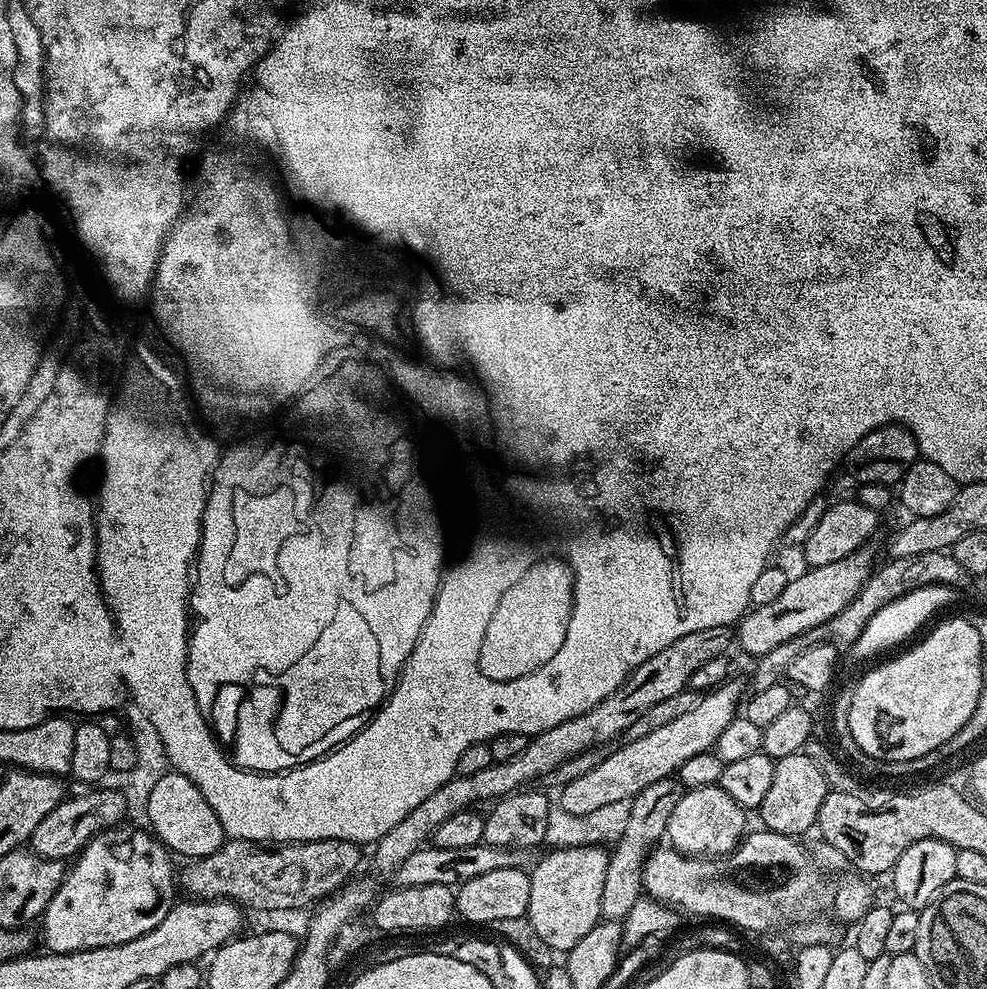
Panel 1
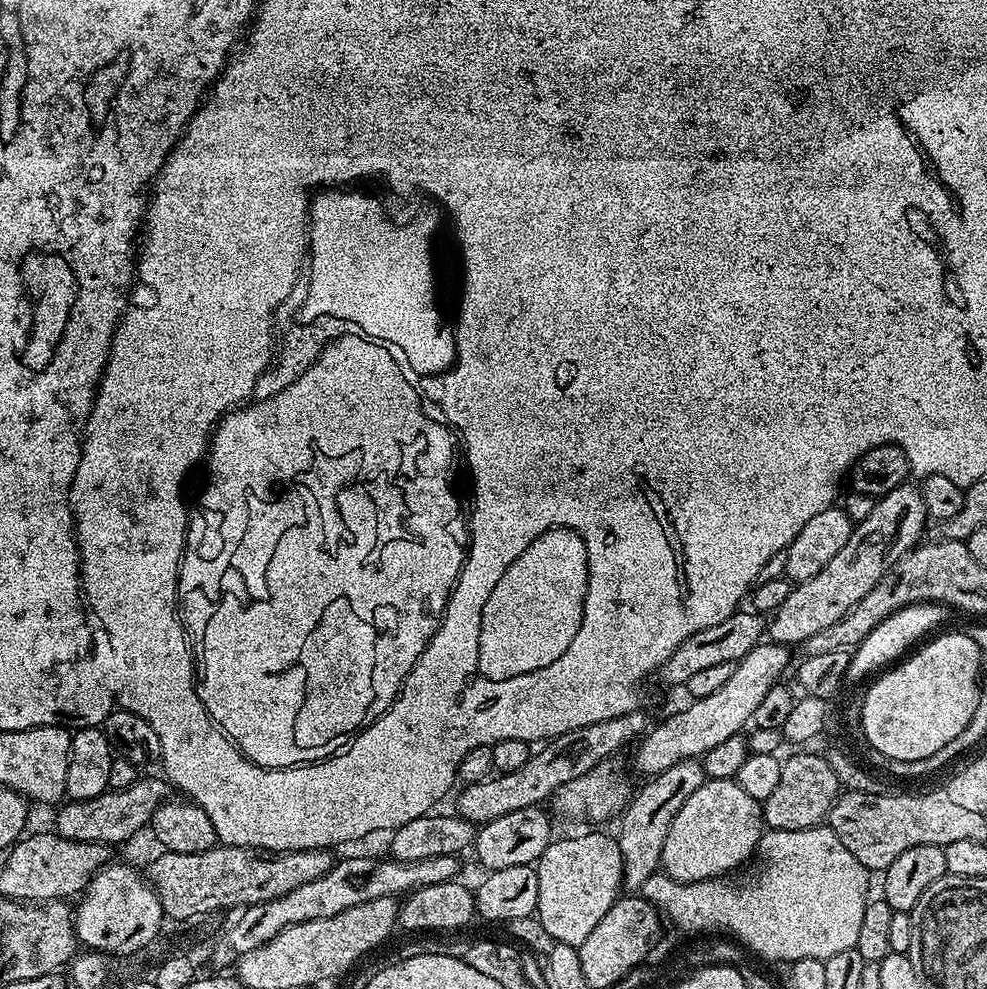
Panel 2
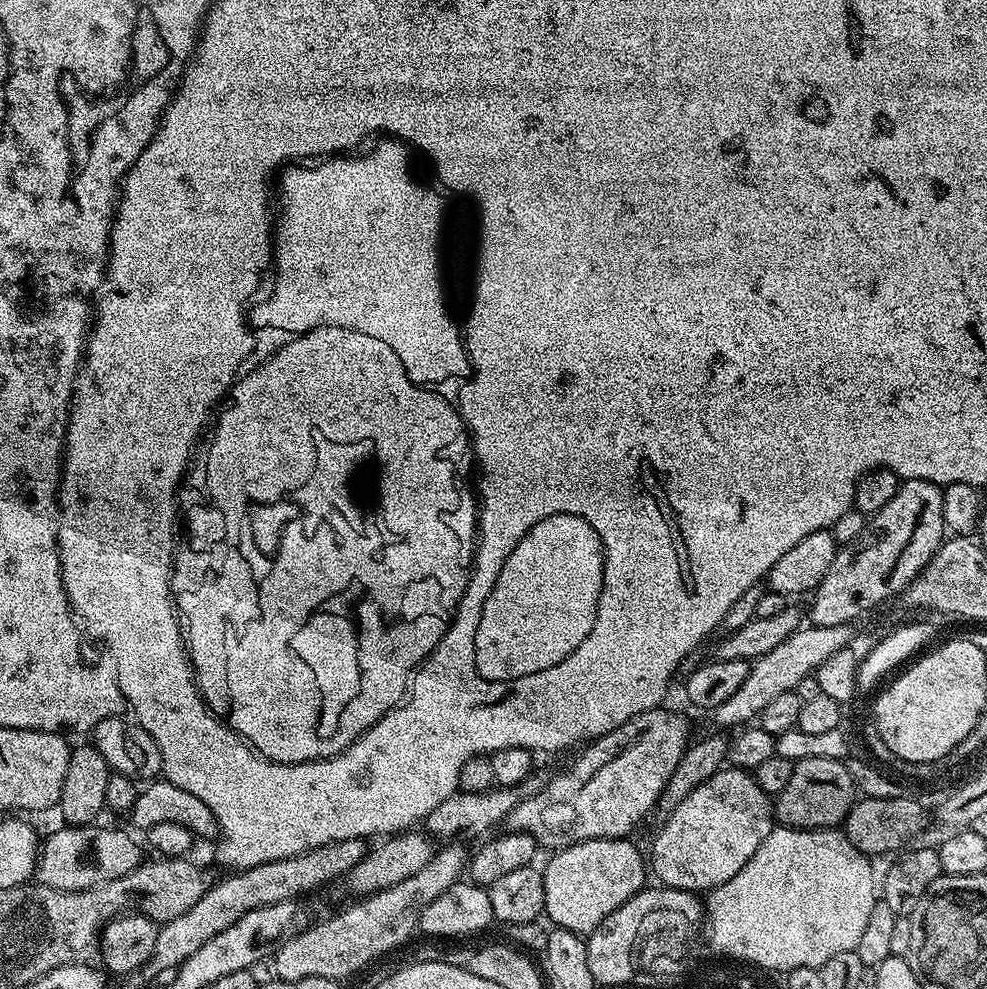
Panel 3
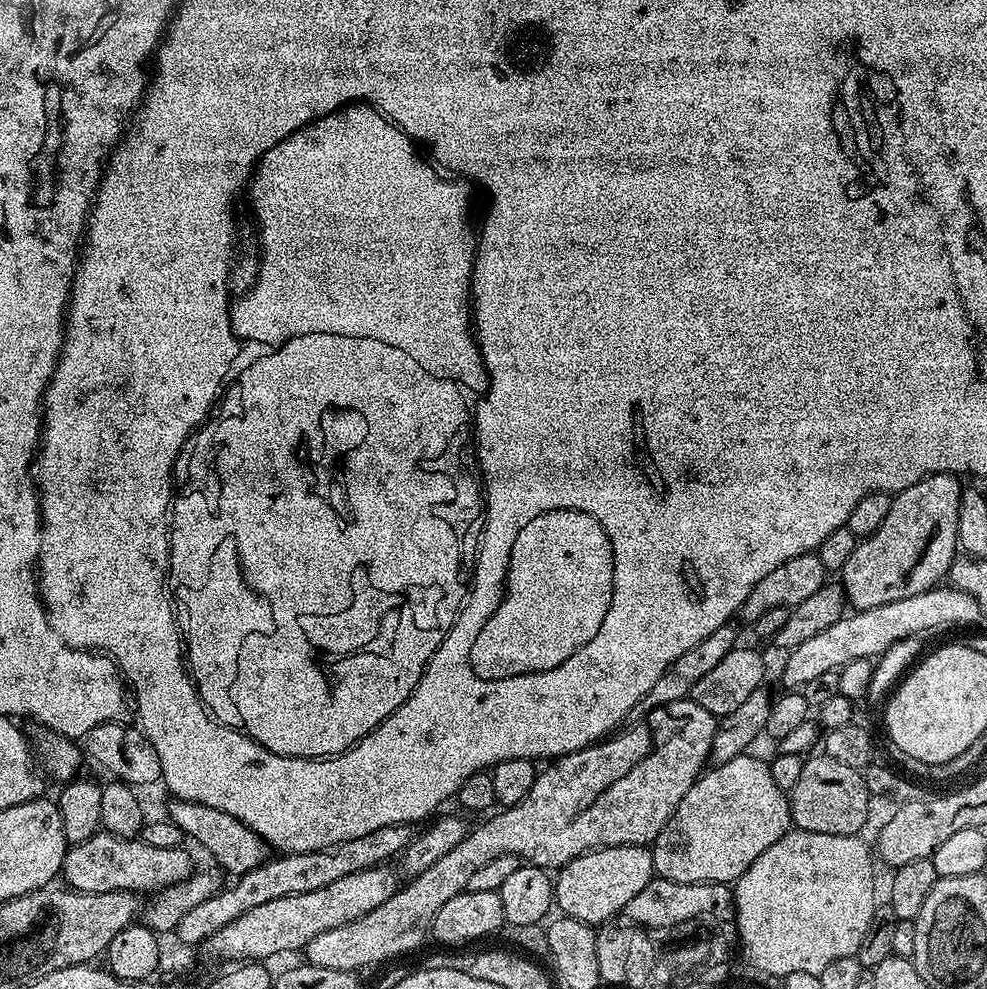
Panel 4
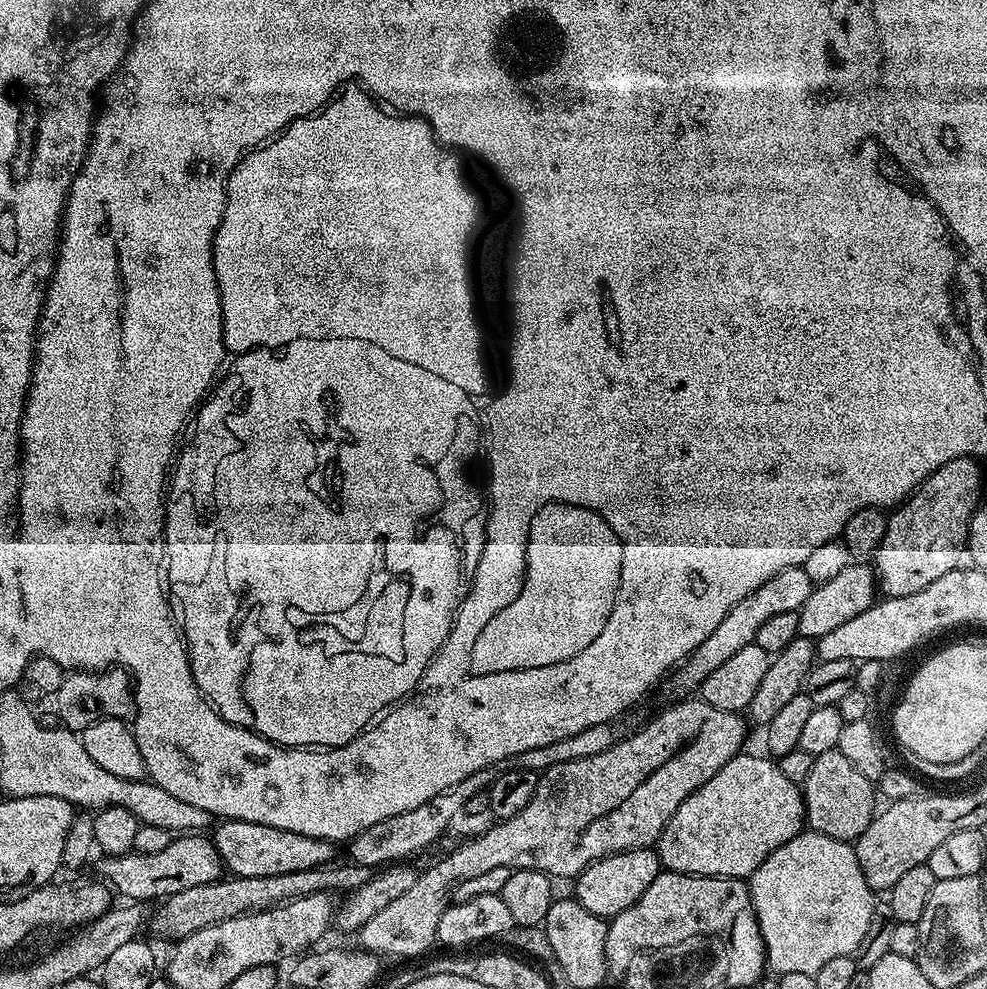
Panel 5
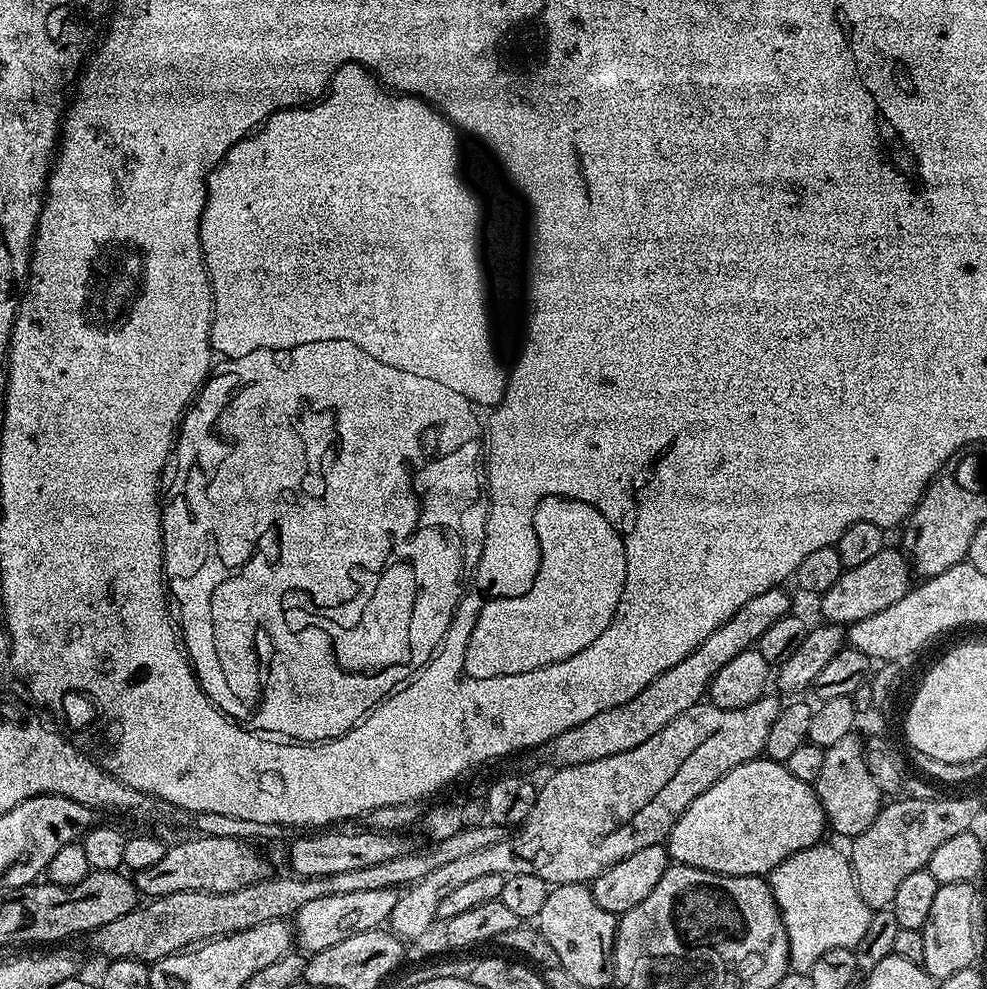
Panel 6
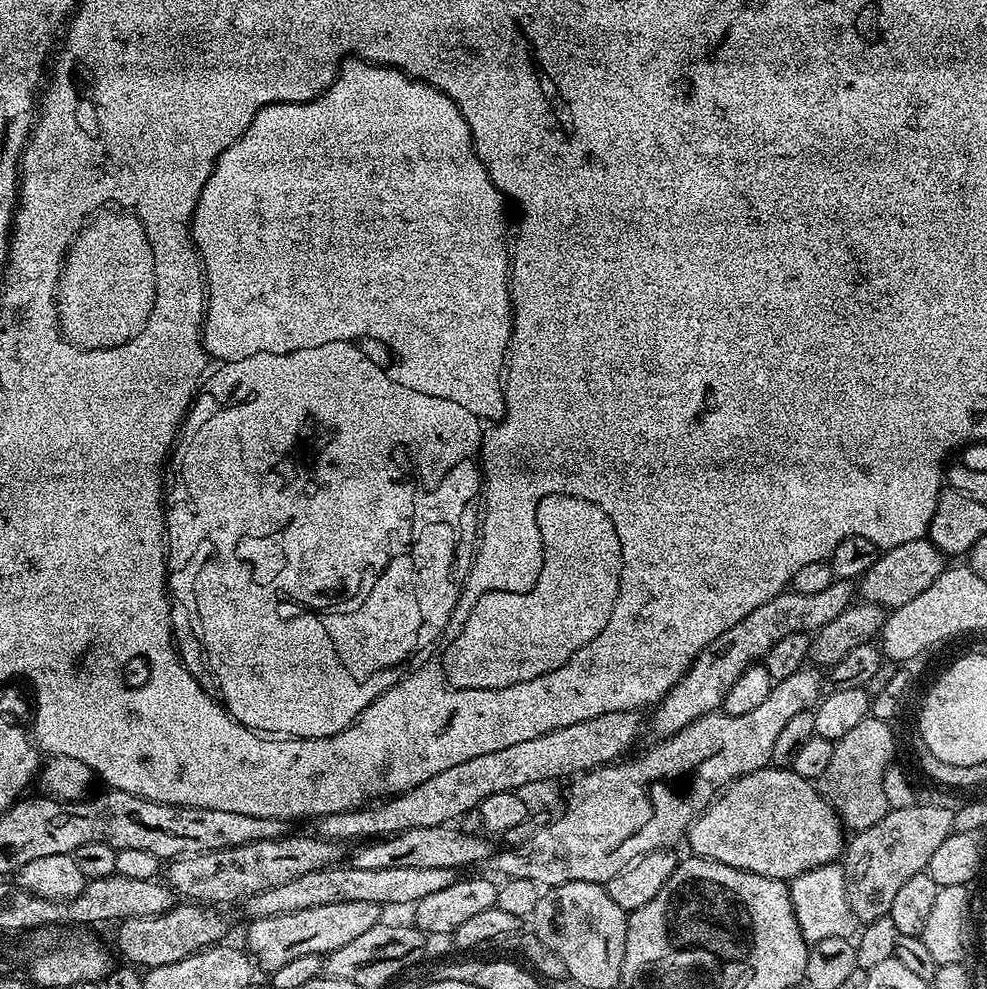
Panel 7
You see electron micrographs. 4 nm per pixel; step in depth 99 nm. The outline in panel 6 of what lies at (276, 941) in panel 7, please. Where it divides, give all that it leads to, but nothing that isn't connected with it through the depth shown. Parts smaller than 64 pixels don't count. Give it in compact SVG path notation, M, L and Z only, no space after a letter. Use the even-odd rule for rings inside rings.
M395 887L359 890L353 893L330 894L302 905L294 915L294 944L305 953L321 952L354 934L387 925L394 906L398 906L400 892Z

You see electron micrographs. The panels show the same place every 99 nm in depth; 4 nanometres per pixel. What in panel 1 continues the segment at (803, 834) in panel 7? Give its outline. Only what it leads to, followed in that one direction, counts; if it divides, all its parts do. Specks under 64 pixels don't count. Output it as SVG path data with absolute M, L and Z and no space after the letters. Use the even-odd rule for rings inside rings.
M715 784L704 788L689 788L670 814L666 840L671 847L685 856L724 856L733 852L746 835L749 827L746 810ZM745 827L745 828L744 828Z

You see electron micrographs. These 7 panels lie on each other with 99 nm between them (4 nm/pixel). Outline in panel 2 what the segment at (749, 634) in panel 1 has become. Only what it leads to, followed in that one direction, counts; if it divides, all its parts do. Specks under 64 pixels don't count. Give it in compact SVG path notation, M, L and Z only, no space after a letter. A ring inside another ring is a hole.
M899 484L890 494L879 497L870 518L853 527L842 550L834 554L814 578L793 587L790 598L786 598L767 621L766 636L771 643L800 646L820 630L833 626L857 606L903 556L921 543L924 523L929 523L930 517L919 487L910 485Z

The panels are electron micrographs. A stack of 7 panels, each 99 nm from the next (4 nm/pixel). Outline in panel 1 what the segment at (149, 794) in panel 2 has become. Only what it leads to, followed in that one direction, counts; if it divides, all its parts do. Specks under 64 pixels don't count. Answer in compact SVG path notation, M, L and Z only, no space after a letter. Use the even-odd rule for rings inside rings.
M104 787L84 790L81 796L65 795L64 800L58 802L58 806L54 806L54 810L50 810L50 814L46 814L46 818L42 818L38 826L34 826L30 841L31 851L42 858L67 861L80 853L92 837L117 827L128 816L126 798L115 787Z

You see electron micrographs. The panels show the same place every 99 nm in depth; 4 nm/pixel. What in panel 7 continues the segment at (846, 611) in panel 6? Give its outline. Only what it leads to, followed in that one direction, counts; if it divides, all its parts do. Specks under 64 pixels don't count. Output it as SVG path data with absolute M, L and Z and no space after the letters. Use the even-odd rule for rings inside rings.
M925 538L914 542L902 542L902 546L894 546L881 551L879 558L866 570L866 574L858 581L858 592L870 604L879 604L885 610L898 606L906 606L906 602L918 598L926 586L930 586L944 573L946 567L945 553L938 550L932 541Z

